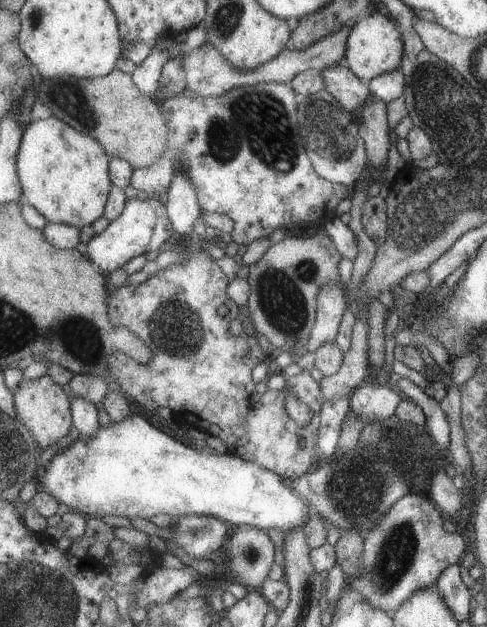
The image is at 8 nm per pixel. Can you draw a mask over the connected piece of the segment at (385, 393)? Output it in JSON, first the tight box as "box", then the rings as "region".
{"box":[349,379,404,424],"region":[[[369,379],[349,398],[351,413],[366,423],[378,421],[383,424],[384,420],[397,413],[395,409],[404,396],[391,382],[383,384]]]}

